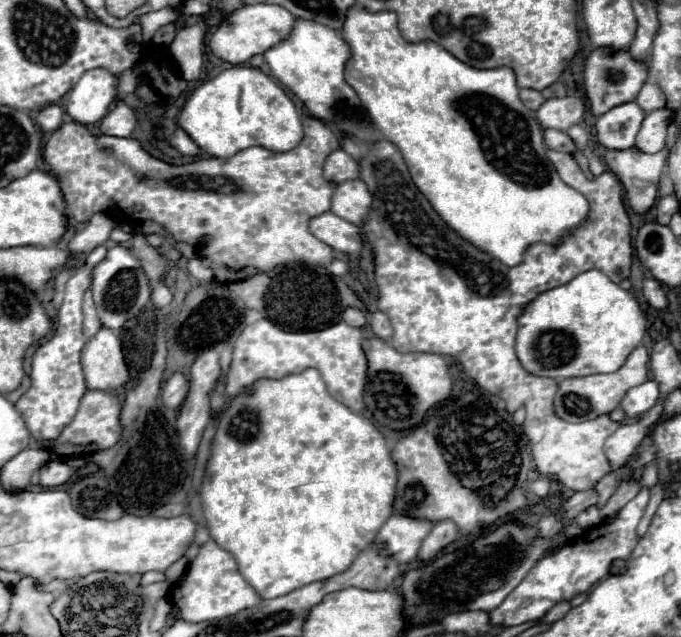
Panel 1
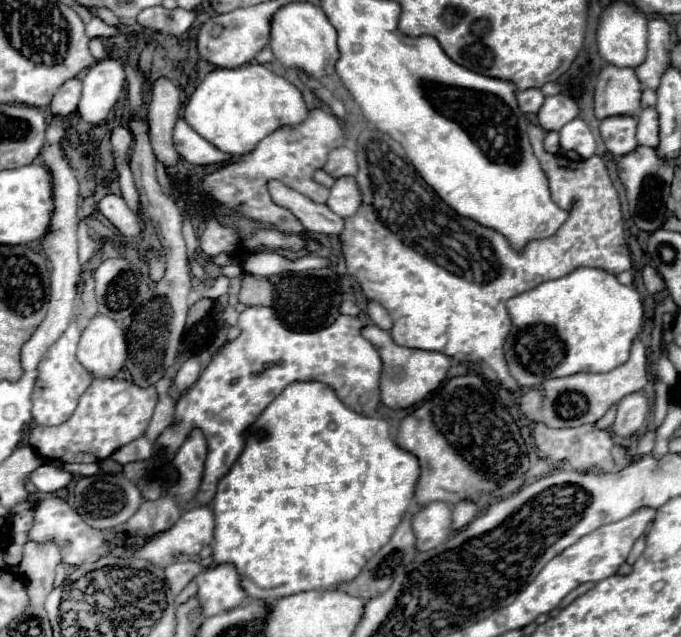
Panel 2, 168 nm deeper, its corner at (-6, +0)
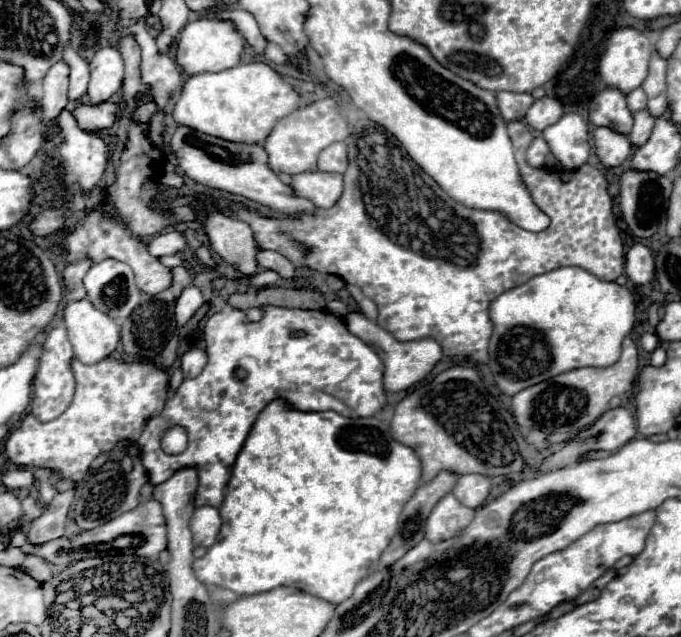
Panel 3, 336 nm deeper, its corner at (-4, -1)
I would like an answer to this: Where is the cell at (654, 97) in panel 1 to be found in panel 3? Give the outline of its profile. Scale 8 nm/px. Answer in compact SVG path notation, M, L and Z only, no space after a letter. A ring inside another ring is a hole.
M639 87L637 91L631 91L627 95L627 103L629 103L629 109L635 113L635 111L641 111L647 107L647 99L645 99L645 91Z

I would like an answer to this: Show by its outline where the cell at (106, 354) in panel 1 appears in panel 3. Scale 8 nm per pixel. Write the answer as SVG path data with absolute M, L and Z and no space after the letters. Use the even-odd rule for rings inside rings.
M87 299L65 307L65 323L75 357L85 365L107 359L121 341L119 323L97 311Z

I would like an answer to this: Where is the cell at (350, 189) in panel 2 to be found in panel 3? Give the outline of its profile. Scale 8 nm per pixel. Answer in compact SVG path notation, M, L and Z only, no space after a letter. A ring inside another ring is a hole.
M321 171L301 173L293 177L291 187L295 195L311 199L321 209L329 209L339 201L343 193L343 175L321 173Z

